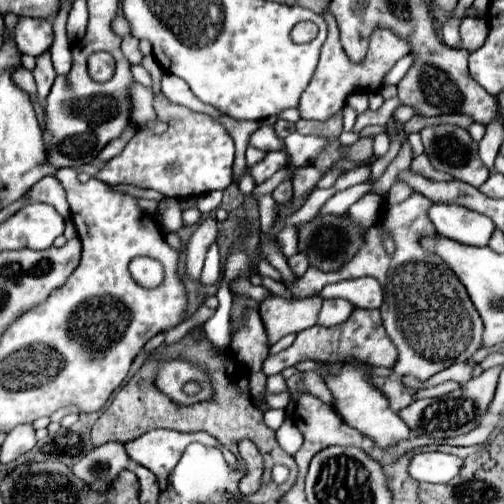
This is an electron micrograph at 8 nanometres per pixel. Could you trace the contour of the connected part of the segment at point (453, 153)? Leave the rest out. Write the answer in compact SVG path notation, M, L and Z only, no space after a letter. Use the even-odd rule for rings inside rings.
M439 124L439 126L431 126L425 128L421 132L423 138L423 146L425 146L425 154L431 160L433 168L451 174L453 178L467 182L475 188L479 188L487 178L489 178L489 168L479 160L479 144L475 140L471 140L469 132L463 128L457 128L455 124Z

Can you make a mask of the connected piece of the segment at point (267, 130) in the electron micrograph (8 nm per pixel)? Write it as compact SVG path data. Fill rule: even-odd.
M261 126L261 128L257 128L257 130L251 134L249 144L251 144L253 148L265 150L265 152L271 152L271 150L283 150L283 140L277 138L273 126Z

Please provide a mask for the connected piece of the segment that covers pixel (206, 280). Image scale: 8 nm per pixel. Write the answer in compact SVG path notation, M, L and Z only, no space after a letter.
M213 242L207 250L207 256L205 256L205 266L203 266L203 272L201 272L201 284L211 286L219 280L219 276L221 276L219 248L217 248L217 242Z

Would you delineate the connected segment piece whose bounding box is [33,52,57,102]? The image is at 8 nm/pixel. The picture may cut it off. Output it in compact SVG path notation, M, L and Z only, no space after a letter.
M45 52L43 56L37 58L37 68L33 70L33 76L35 76L35 82L37 82L37 98L39 102L43 102L53 86L53 80L55 80L55 68L51 64L51 56L49 52Z

